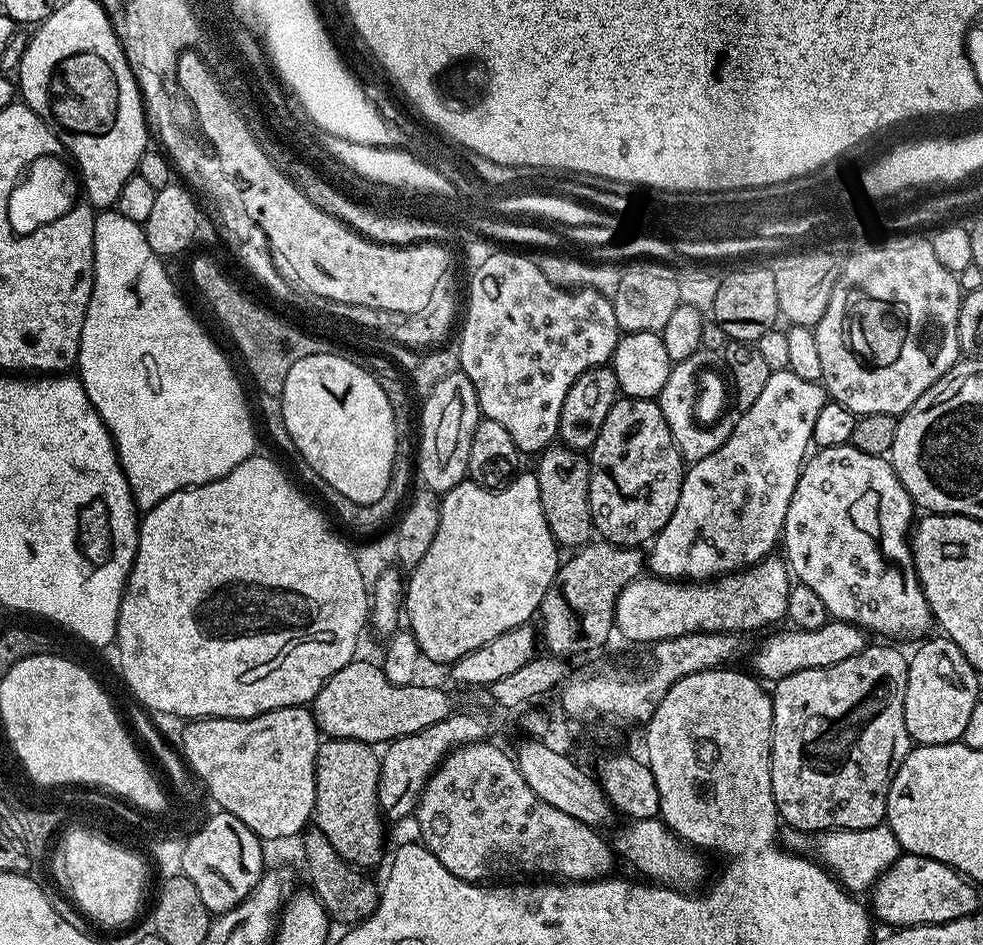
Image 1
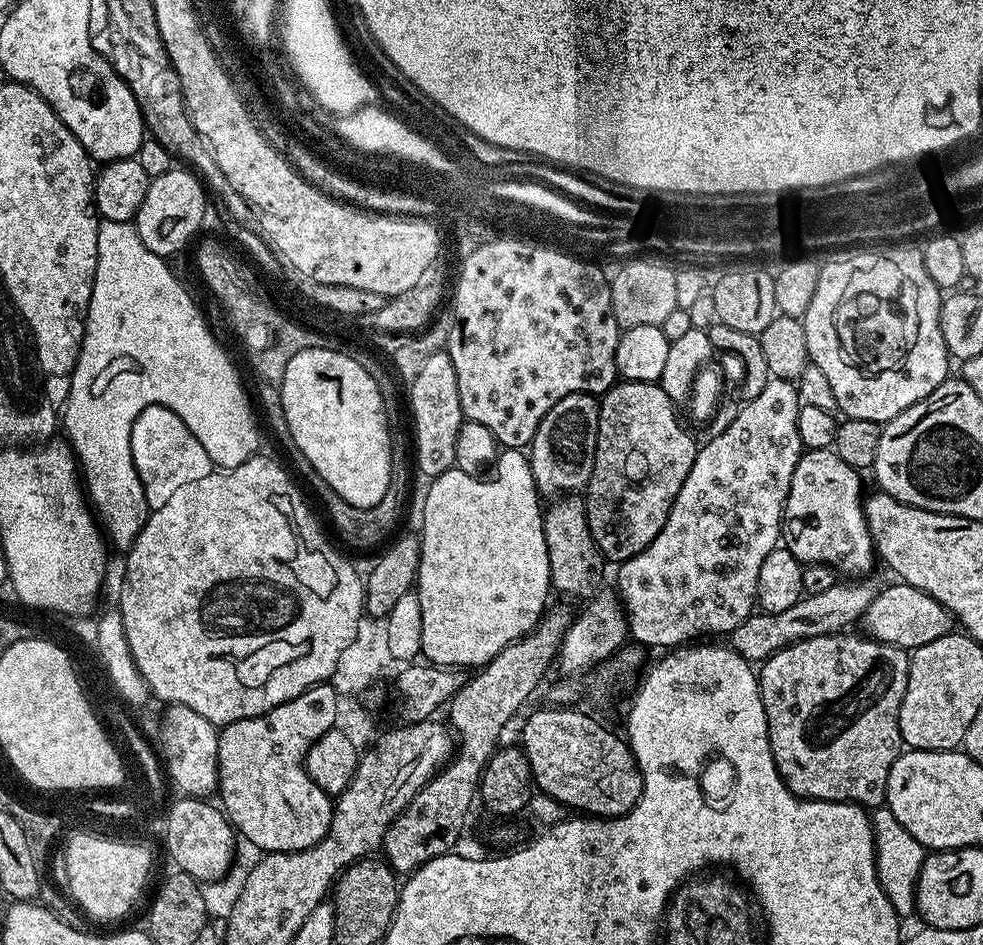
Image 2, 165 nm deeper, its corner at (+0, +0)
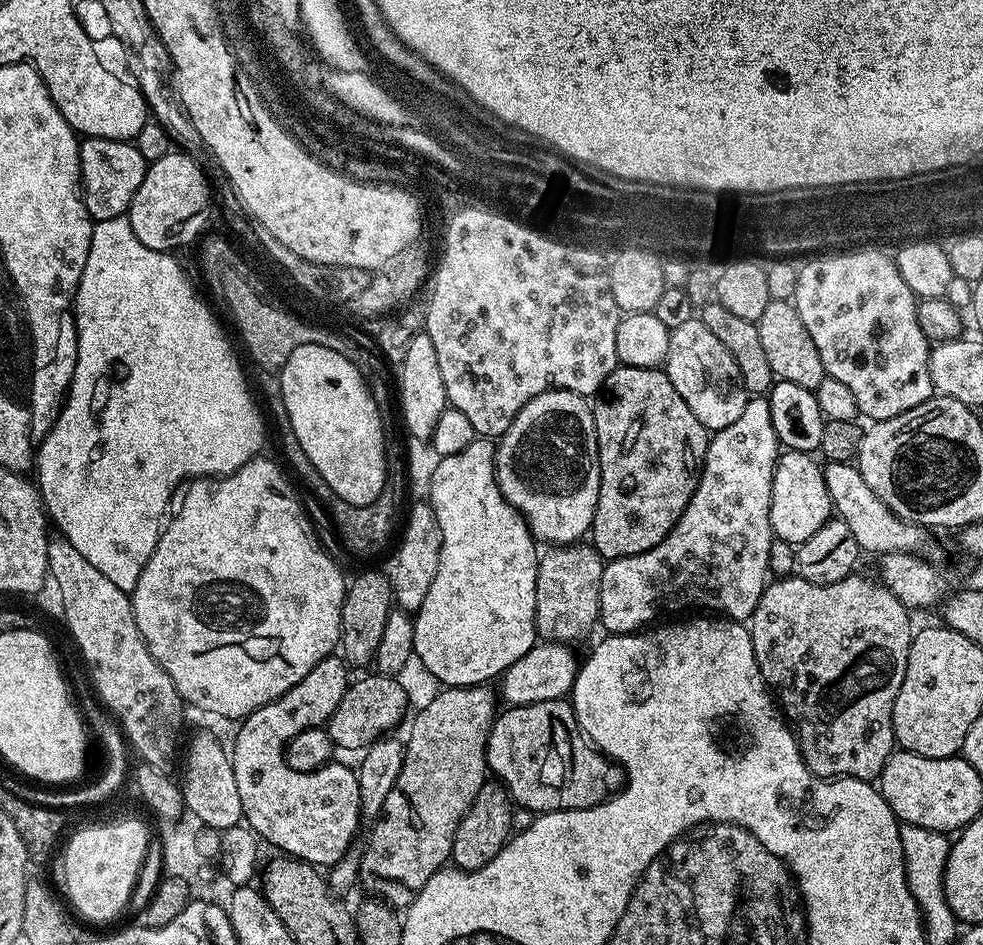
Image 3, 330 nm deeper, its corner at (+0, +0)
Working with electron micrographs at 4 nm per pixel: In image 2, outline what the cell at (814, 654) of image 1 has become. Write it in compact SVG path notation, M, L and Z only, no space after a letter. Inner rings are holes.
M903 582L895 583L889 588L881 587L874 602L866 606L862 617L863 635L895 648L911 650L926 646L926 642L934 642L934 638L942 638L953 631L954 617L946 610L946 606L942 606L942 602L930 598L930 594L914 586Z

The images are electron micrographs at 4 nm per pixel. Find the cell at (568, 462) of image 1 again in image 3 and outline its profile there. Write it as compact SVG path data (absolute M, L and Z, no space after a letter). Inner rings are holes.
M588 542L548 546L539 553L536 575L536 630L545 641L553 644L575 645L575 640L588 636L597 627L600 618L598 590L602 582L605 559L597 548Z

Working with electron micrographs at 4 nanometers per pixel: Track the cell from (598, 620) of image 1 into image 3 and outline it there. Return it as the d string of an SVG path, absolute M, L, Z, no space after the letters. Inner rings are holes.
M475 684L472 688L445 687L416 717L412 720L412 729L408 732L408 740L404 744L404 761L398 774L396 792L404 795L408 804L395 804L389 798L384 804L384 811L379 820L371 825L372 833L368 836L368 845L363 845L360 857L360 880L372 884L375 880L385 880L388 884L397 884L405 888L408 894L420 891L434 873L449 863L454 834L458 830L458 822L470 810L470 802L478 794L478 790L486 782L489 775L488 739L492 723L496 721L498 696L491 687Z

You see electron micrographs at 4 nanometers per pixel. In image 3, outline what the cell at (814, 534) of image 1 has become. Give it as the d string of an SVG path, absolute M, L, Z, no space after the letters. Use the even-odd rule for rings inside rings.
M781 451L780 458L776 461L770 498L770 526L773 537L777 541L785 540L791 546L798 546L806 542L810 534L817 532L833 512L821 461L806 452Z

